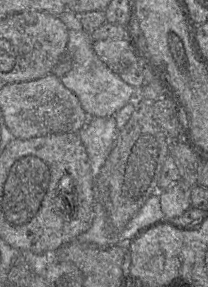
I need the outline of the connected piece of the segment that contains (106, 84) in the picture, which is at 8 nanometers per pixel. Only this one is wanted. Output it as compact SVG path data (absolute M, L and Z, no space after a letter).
M68 30L67 54L72 60L72 67L60 80L66 88L77 96L83 110L87 114L90 114L93 117L115 117L115 114L121 108L132 101L132 99L136 98L138 89L124 82L97 57L93 50L93 42L90 33L87 33L84 30Z

